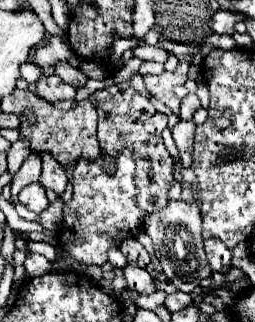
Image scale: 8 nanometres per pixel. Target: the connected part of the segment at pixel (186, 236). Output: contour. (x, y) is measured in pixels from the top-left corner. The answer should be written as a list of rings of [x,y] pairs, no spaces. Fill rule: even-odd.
[[[168,200],[166,208],[162,212],[150,214],[144,232],[152,238],[156,256],[162,262],[164,274],[168,280],[180,290],[180,292],[194,292],[194,288],[210,278],[212,268],[208,266],[206,252],[202,246],[202,220],[200,220],[200,204],[196,200],[184,202],[184,200]]]

